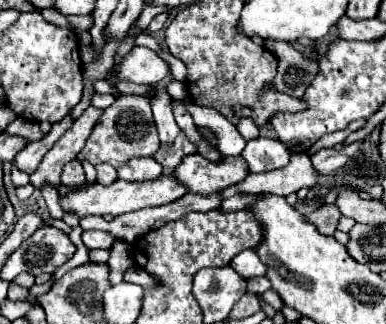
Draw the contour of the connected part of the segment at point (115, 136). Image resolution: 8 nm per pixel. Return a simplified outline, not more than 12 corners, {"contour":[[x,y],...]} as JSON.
{"contour":[[118,96],[76,160],[114,168],[154,156],[150,100]]}

